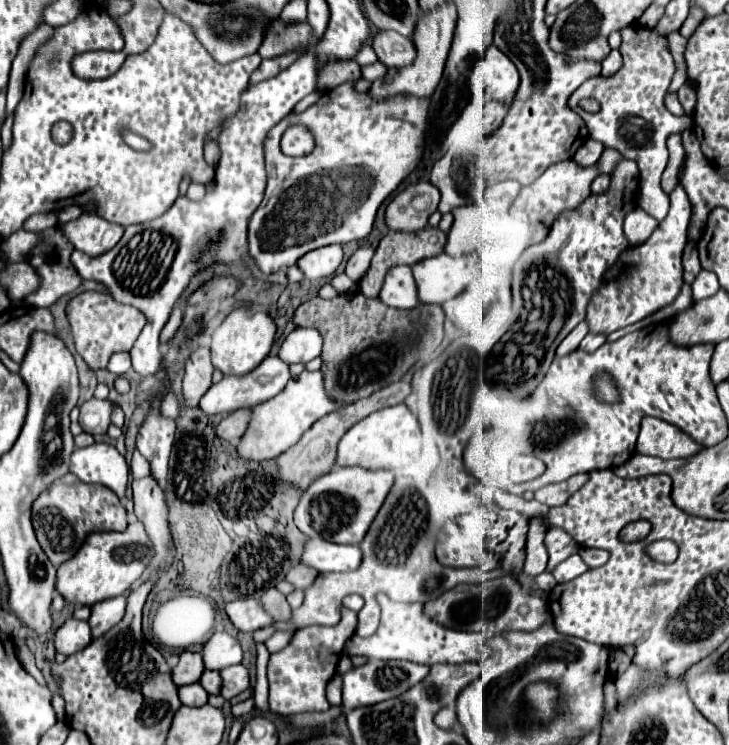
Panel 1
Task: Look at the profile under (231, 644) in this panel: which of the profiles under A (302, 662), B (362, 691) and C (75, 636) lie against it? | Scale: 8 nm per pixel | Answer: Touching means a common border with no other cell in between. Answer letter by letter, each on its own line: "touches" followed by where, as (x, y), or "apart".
A: apart
B: apart
C: apart

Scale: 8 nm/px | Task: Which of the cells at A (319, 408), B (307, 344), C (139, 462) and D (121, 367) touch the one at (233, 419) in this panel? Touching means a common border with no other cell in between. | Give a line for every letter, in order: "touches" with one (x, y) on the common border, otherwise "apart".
A: touches (246, 427)
B: apart
C: apart
D: apart

